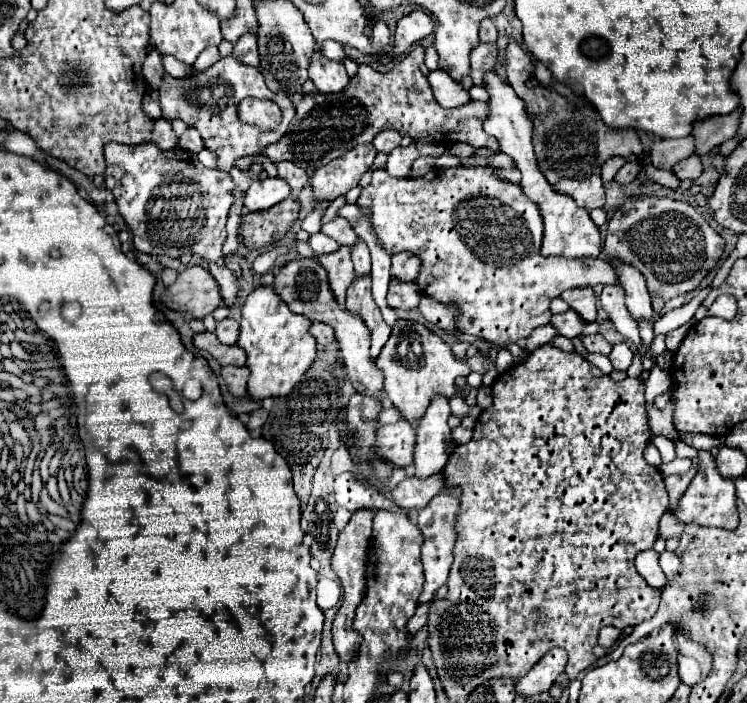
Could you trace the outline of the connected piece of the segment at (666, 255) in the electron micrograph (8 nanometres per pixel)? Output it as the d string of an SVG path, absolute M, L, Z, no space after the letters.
M627 196L623 206L617 208L609 220L603 250L607 258L617 258L619 262L637 268L645 276L651 296L669 300L699 288L701 280L719 262L723 248L725 240L691 204L659 196Z

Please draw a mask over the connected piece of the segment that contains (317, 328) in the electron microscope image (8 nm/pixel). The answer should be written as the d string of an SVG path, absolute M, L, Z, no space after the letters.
M313 322L313 324L311 324L311 334L315 336L315 340L317 340L319 346L327 346L327 344L335 342L333 328L327 326L327 324L323 324L323 322Z

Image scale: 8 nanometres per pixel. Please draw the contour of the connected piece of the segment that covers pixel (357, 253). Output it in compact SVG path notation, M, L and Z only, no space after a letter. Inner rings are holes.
M357 240L351 248L353 264L355 264L355 274L369 274L371 272L371 258L369 258L369 248L365 246L363 240Z

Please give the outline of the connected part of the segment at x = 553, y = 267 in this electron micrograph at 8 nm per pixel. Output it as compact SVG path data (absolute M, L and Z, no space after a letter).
M433 166L421 178L393 178L385 170L377 170L373 174L371 184L367 188L363 188L357 204L371 210L371 222L373 222L379 238L381 238L383 248L389 254L407 250L407 252L413 252L415 256L421 258L423 266L421 266L421 274L417 276L417 286L421 288L421 292L425 292L425 294L429 294L429 296L433 296L433 298L437 298L441 302L457 302L459 308L461 308L461 318L457 318L457 328L463 330L463 332L467 332L467 334L473 334L477 338L483 338L487 344L513 344L513 342L519 342L519 340L527 338L535 328L545 326L551 320L549 318L551 316L549 302L553 298L557 298L567 288L595 286L595 284L617 284L619 282L613 266L609 266L609 262L605 262L603 258L579 258L579 260L543 258L539 254L541 238L543 238L543 218L539 214L537 204L529 202L529 198L525 198L523 190L517 184L511 184L507 180L501 180L497 176L497 168L493 168L493 166L455 166L455 168L447 168L447 170Z

